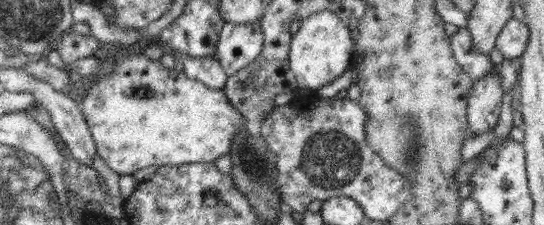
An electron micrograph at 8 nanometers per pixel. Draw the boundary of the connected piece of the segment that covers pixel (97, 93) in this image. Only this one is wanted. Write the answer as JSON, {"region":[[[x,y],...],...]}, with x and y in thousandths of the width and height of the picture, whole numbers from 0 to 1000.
{"region":[[[239,240],[232,258],[210,271],[206,324],[178,338],[175,369],[169,369],[165,396],[147,444],[145,484],[158,529],[165,596],[175,631],[180,693],[199,733],[199,747],[210,756],[219,778],[244,773],[268,738],[305,738],[333,733],[346,724],[384,720],[392,724],[397,702],[408,689],[419,689],[425,644],[425,613],[434,609],[432,587],[438,573],[460,578],[456,600],[467,600],[472,578],[460,560],[454,533],[421,458],[421,436],[412,418],[410,396],[393,396],[379,382],[373,364],[346,347],[338,320],[327,320],[322,307],[303,302],[294,271],[279,271],[257,240]]]}

